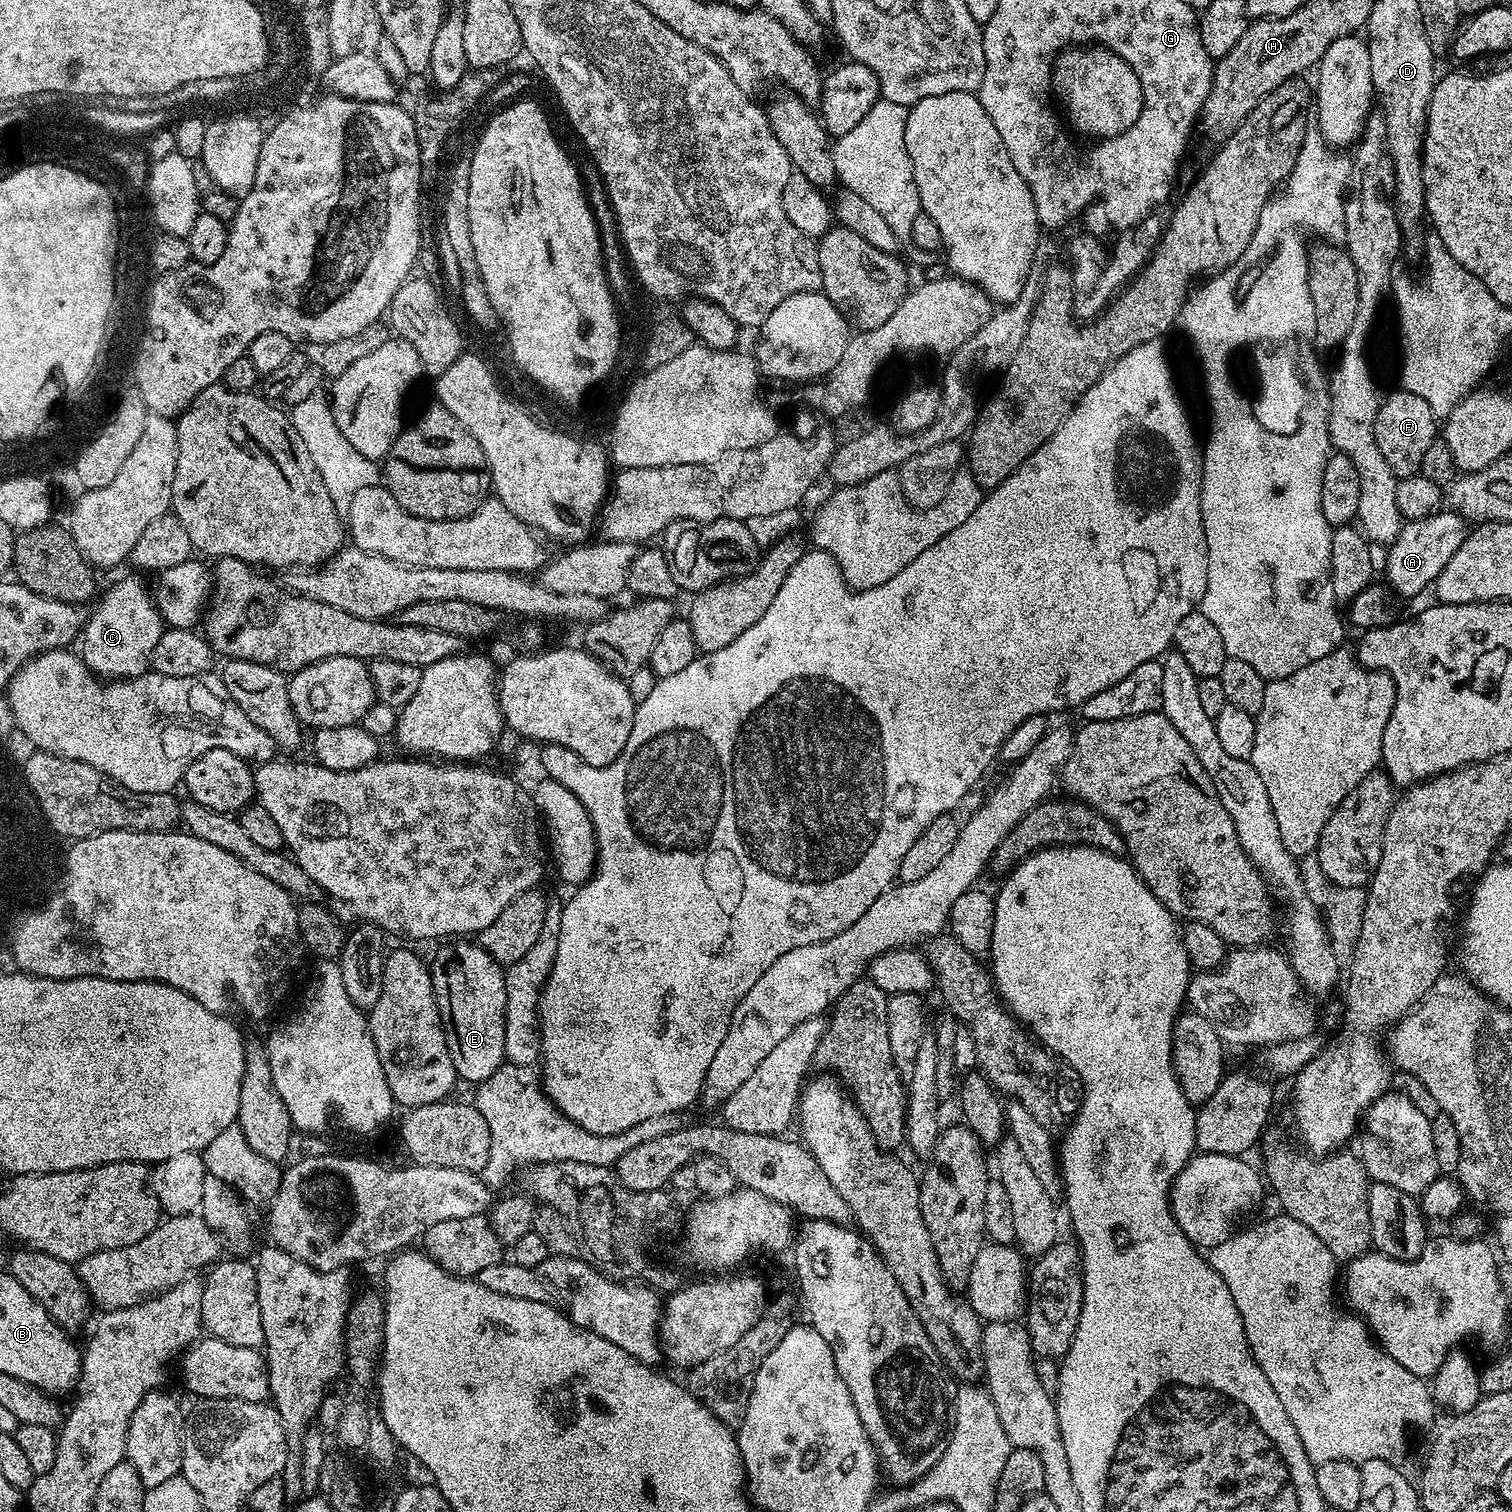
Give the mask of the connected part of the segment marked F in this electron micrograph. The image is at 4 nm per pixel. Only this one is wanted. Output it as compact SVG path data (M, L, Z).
M1397 390L1381 399L1380 409L1374 418L1374 442L1378 442L1378 450L1382 450L1386 466L1390 466L1396 477L1417 475L1422 466L1422 454L1426 454L1430 442L1437 438L1438 417L1426 402L1422 402L1422 398L1418 398L1418 394Z

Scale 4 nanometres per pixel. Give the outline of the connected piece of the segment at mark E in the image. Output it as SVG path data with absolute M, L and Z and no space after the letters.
M460 938L455 942L445 944L448 945L438 949L436 957L430 960L434 994L446 1034L446 1046L450 1050L450 1058L454 1062L456 1075L461 1081L469 1080L472 1086L477 1086L488 1080L499 1067L506 1063L504 1058L504 1047L506 1046L505 969L480 943L473 942L471 939Z

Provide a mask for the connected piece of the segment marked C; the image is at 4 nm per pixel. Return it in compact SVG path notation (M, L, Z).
M132 574L136 576L124 576L104 597L99 597L100 605L97 606L96 610L85 619L84 630L82 633L82 641L84 640L84 649L82 649L82 655L84 658L84 664L91 672L95 672L97 676L101 678L107 678L108 680L130 680L134 676L143 676L145 672L149 671L150 661L154 654L154 646L158 646L158 638L162 638L162 634L166 630L164 619L160 616L160 612L156 609L156 602L153 593L144 585L145 577L140 574Z

